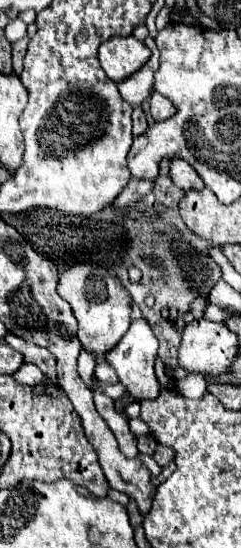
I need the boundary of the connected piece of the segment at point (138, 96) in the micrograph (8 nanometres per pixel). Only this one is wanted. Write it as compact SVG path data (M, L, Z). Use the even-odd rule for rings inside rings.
M147 37L144 43L153 51L151 59L135 75L131 75L129 79L117 83L121 97L125 101L129 101L129 105L133 105L133 107L139 107L153 93L153 83L155 83L153 75L159 69L159 51L157 51L155 40Z

